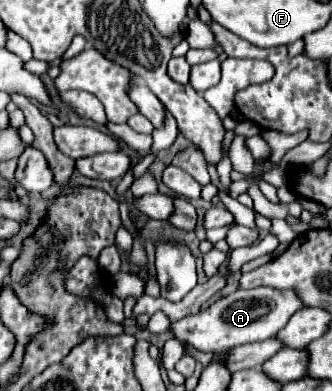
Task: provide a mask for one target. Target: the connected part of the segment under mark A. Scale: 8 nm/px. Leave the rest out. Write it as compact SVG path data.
M252 288L252 290L236 290L230 296L216 300L206 310L200 310L194 316L186 316L174 322L170 328L180 342L188 342L200 352L226 352L238 344L260 342L272 338L290 316L302 308L302 302L294 292L276 292L274 288Z

